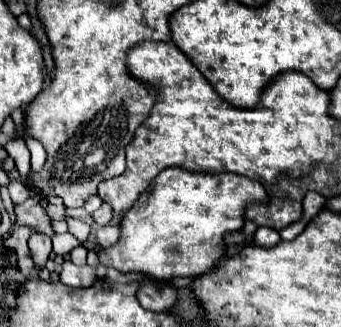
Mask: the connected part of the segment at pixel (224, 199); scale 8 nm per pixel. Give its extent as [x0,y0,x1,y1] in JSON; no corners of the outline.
[100,167,268,281]

